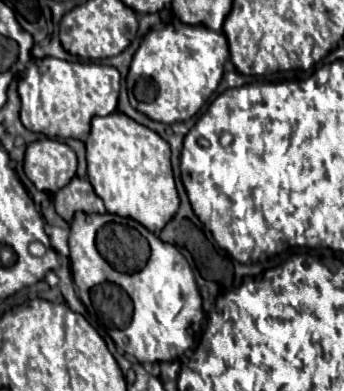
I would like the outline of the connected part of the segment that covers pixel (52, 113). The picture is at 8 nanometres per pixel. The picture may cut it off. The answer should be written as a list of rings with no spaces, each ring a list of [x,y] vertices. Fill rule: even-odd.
[[[60,58],[34,60],[24,78],[18,82],[22,100],[22,124],[48,138],[78,138],[86,140],[94,116],[108,116],[116,110],[120,90],[120,74],[114,66],[96,62],[66,62]]]

